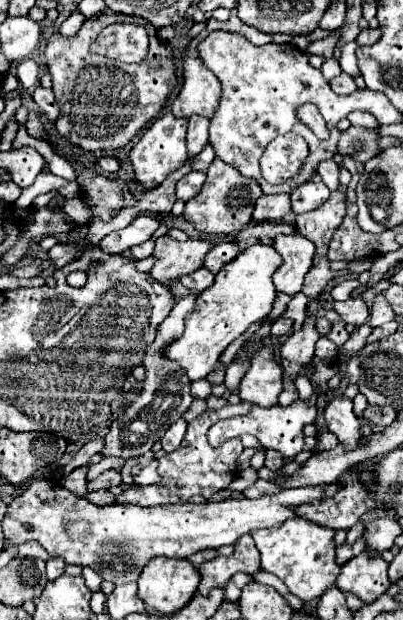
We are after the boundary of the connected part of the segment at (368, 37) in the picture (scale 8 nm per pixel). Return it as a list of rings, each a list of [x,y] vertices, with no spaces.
[[[366,28],[366,30],[362,30],[362,32],[358,34],[356,42],[358,42],[360,46],[362,46],[362,44],[374,44],[374,42],[378,42],[378,38],[380,38],[380,30]]]

